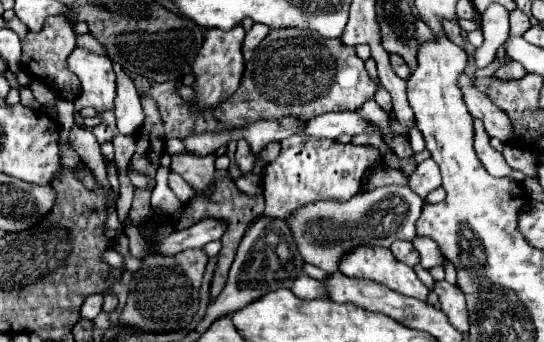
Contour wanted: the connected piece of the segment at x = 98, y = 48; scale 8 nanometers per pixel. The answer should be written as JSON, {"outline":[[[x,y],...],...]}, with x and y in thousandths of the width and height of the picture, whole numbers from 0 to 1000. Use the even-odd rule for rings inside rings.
{"outline":[[[165,99],[142,105],[140,120],[145,137],[199,167],[199,158],[195,158],[195,146],[191,146],[191,137]]]}

